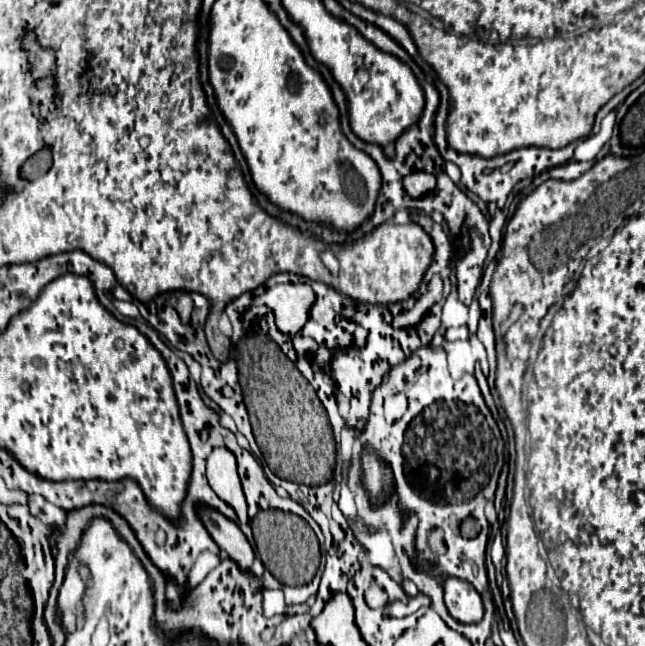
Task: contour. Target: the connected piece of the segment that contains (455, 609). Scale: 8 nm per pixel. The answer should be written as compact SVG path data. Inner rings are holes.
M449 578L445 584L445 604L449 614L463 624L477 624L483 620L483 600L467 581Z

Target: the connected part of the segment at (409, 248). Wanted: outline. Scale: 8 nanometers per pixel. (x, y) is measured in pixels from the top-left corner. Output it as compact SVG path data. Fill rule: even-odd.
M385 222L373 230L367 238L357 240L351 248L331 246L341 264L337 276L337 292L351 296L363 304L395 304L407 300L417 292L427 268L433 262L435 246L431 236L415 222L411 224L393 224Z

